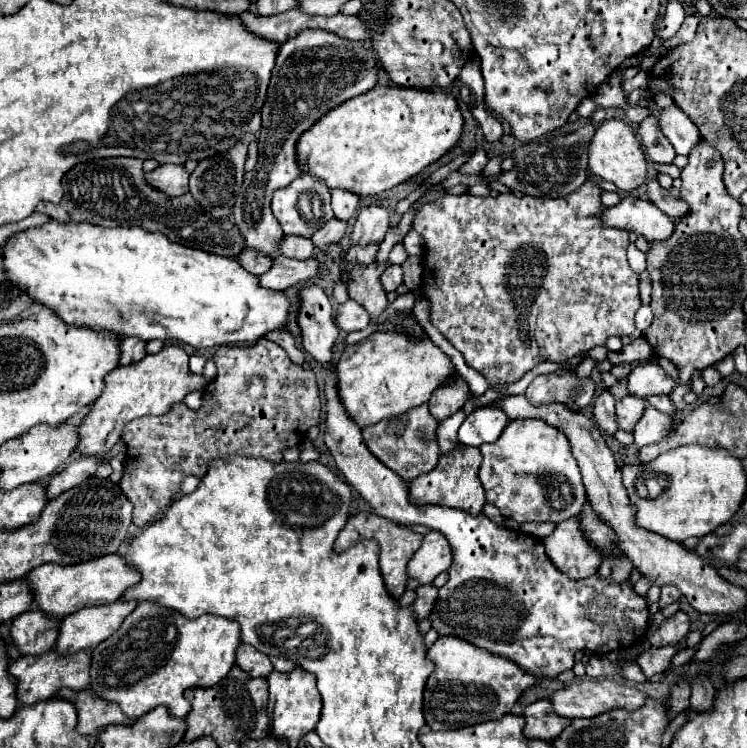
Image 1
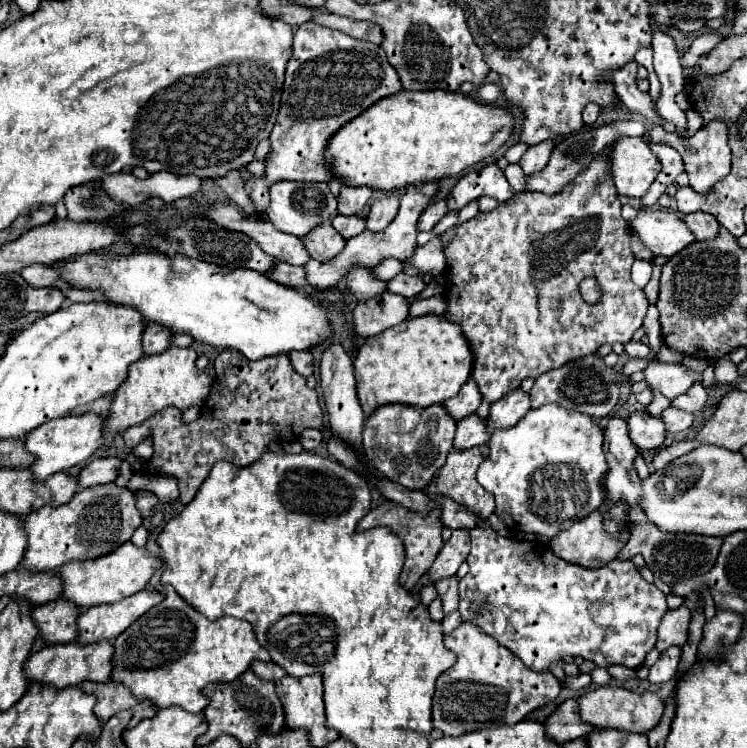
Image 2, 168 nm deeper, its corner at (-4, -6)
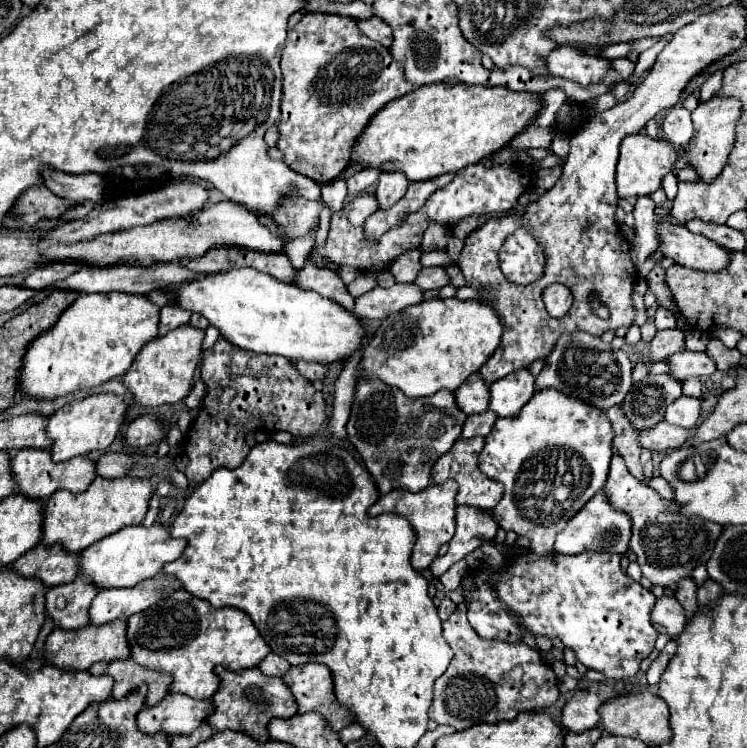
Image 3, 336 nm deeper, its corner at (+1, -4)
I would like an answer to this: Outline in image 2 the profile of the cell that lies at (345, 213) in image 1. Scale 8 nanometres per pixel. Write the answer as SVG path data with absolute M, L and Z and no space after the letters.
M343 186L341 188L341 194L339 194L339 214L343 216L357 216L363 212L367 200L371 198L373 190L371 188L349 188L349 186Z

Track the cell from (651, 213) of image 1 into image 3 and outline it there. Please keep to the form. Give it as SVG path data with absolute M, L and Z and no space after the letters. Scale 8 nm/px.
M660 222L658 234L662 240L660 250L666 258L672 258L680 266L692 268L692 270L724 270L724 266L730 262L730 252L712 240L692 234L684 224L670 224Z

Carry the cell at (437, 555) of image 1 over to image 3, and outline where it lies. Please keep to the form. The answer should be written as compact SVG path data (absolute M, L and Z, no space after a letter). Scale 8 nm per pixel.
M458 506L456 508L456 534L448 544L448 554L438 556L430 570L434 578L440 578L452 564L472 554L482 542L492 542L496 536L498 524L486 510L478 510L476 506Z

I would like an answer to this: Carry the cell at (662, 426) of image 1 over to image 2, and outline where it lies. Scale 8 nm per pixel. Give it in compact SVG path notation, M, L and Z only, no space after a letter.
M671 406L671 408L667 408L667 410L663 412L661 420L665 422L665 430L667 430L669 434L677 434L677 432L683 432L683 430L687 430L687 428L691 426L693 416Z

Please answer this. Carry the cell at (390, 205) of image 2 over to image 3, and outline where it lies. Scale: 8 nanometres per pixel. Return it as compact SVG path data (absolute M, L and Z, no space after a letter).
M400 170L394 172L382 172L378 186L376 186L376 198L380 208L390 208L394 206L408 190L410 182L404 178L404 174Z

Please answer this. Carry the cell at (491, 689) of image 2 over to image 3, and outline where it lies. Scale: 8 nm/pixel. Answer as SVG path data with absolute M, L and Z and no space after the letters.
M462 602L456 612L444 622L444 640L454 650L448 670L434 682L434 702L430 718L436 724L448 724L456 730L466 730L480 722L514 720L520 712L542 710L552 706L558 692L558 678L552 666L538 650L524 642L498 642L480 638L466 620L468 606Z

